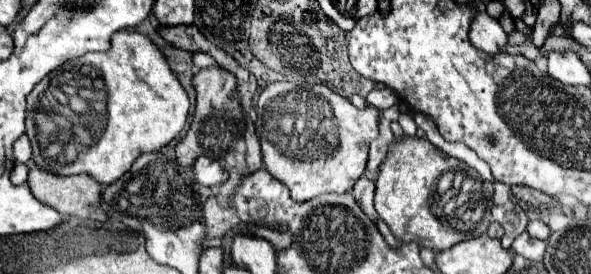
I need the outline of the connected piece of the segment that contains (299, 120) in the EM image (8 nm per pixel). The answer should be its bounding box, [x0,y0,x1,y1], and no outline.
[256,82,378,202]

